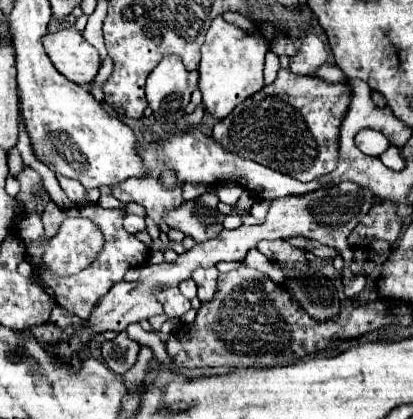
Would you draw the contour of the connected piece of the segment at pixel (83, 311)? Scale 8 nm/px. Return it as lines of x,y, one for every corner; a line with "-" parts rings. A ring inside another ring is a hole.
49,202
45,206
45,212
43,212
43,224
45,224
45,236
53,236
59,226
63,224
65,218
70,217
85,217
89,218
101,232
103,232
103,238
105,238
105,244
101,248
101,252
97,255
94,262
91,262
91,266
87,266
75,276
69,276
69,278
57,278
57,276
51,276
51,272
47,272
43,268
43,262
41,262
41,250
37,246
33,245
27,250
27,260
38,269
41,280
45,280
45,284
48,287
53,288
55,293
55,300
59,306
63,306
65,310
69,310
71,314
87,320
93,312
93,308
97,306
97,302
111,290
111,286
115,282
121,282
125,272
129,268
135,268
135,266
141,266
145,260
147,260
147,254
149,254
149,248
145,244
141,244
133,234
129,234
125,228
123,228
123,216
125,212
121,210
105,210
101,208
99,204
91,204
91,206
75,206
69,210
61,210
57,208
53,202
-
65,212
67,216
65,216
-
83,282
83,286
81,286

